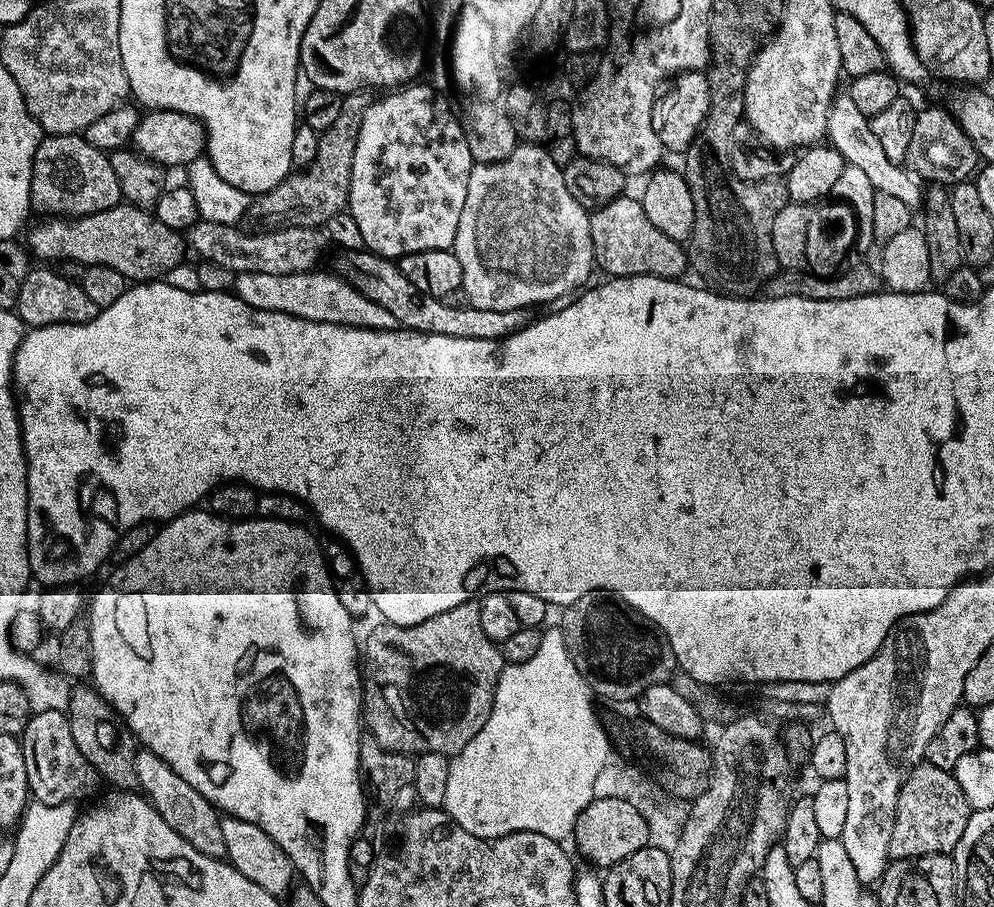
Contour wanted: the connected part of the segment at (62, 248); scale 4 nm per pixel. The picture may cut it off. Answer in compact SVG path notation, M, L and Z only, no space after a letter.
M127 202L110 210L75 218L44 218L41 224L29 227L26 247L40 262L73 260L79 266L96 265L118 270L128 282L156 282L168 271L185 263L186 240L181 233L170 230L151 211L136 208Z

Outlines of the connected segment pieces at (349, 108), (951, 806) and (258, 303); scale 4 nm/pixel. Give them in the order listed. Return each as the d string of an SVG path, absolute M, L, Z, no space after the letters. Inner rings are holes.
M367 91L349 92L342 99L342 110L338 110L338 119L333 122L325 132L320 133L318 154L314 162L303 170L293 171L285 180L278 182L268 192L259 193L251 201L251 208L247 211L247 219L252 219L256 226L263 226L268 230L278 228L291 228L294 224L324 226L334 214L345 211L348 207L350 194L350 170L354 166L354 146L358 142L360 129L360 116L367 110L370 96Z
M921 762L904 777L904 785L896 799L890 853L897 860L935 852L955 853L969 815L968 799L962 794L962 786L958 786L955 775L949 769Z
M313 270L310 272L291 272L290 274L250 274L239 273L235 277L235 295L242 302L254 306L258 310L274 310L282 314L290 314L298 318L306 318L310 322L330 322L355 328L370 330L394 330L397 328L394 314L378 306L378 302L370 302L366 294L354 290L346 281L335 274Z

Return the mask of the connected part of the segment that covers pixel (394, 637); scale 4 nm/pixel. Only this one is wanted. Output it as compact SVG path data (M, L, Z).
M467 600L414 626L380 622L365 640L363 637L362 720L381 746L409 754L441 752L451 758L486 726L505 662L503 651L482 631L479 610L476 600Z

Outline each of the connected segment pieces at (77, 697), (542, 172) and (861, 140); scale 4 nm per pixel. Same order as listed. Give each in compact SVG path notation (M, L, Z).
M73 687L66 715L70 722L70 734L74 734L74 742L78 750L82 750L82 758L94 766L97 777L104 780L116 790L132 790L138 785L138 770L134 770L134 762L138 751L138 741L124 724L124 719L112 709L102 698L95 687Z
M520 142L504 160L499 160L493 164L473 163L470 178L466 182L466 206L462 206L462 218L458 222L458 234L451 246L451 251L456 253L458 263L462 266L460 286L466 290L469 305L478 310L518 310L519 308L532 308L537 306L536 304L548 306L551 305L554 298L572 296L577 290L583 289L589 283L589 281L587 282L588 275L594 272L589 215L589 209L584 208L578 202L574 202L574 194L570 194L570 190L566 190L564 169L554 162L554 158L548 153L547 147Z
M846 94L837 95L833 99L832 108L828 111L826 140L831 147L838 150L838 154L842 154L845 164L858 166L858 170L866 173L866 178L870 178L877 192L891 194L914 210L921 207L921 181L907 167L890 162L890 158L886 158L886 153L878 143L878 137L874 135L869 117L864 116L862 110L858 110L858 106L854 106L854 102L850 102Z

